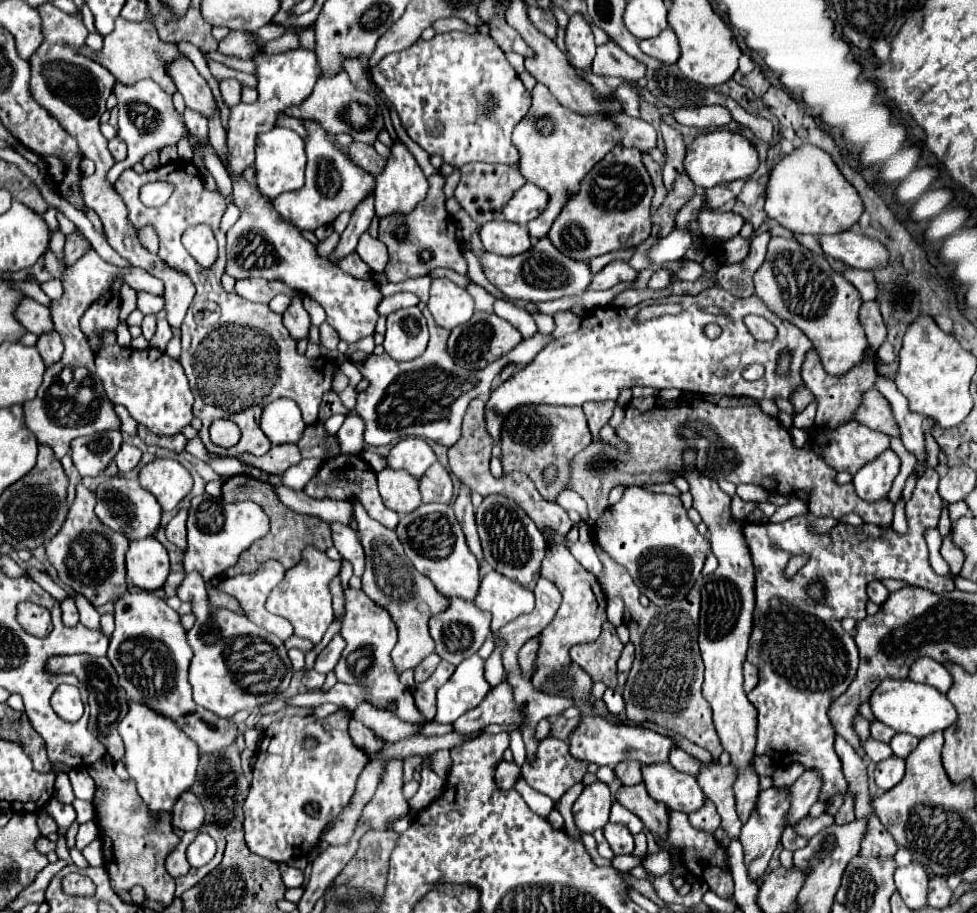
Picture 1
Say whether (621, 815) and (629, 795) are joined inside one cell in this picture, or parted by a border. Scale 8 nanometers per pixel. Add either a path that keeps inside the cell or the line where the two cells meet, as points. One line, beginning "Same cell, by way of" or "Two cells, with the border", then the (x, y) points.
Two cells, with the border (616, 799), (621, 806), (624, 806), (627, 810), (633, 812), (635, 816), (639, 817), (639, 820), (643, 822), (644, 831)

